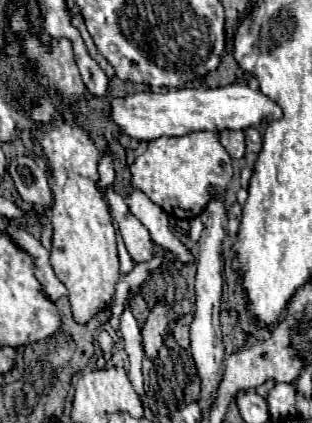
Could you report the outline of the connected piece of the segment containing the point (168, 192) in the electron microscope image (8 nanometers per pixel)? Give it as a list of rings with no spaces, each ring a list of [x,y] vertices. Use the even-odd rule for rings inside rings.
[[[195,131],[183,137],[161,137],[149,141],[147,151],[129,165],[129,171],[131,183],[145,191],[147,197],[159,207],[163,201],[163,209],[173,209],[165,213],[177,219],[197,217],[211,199],[209,187],[215,185],[225,191],[233,175],[231,157],[219,143],[219,135],[211,131]]]

